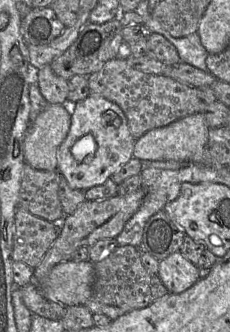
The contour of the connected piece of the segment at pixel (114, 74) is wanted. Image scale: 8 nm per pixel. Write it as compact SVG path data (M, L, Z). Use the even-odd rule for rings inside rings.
M124 55L107 61L103 67L90 74L90 95L101 96L119 105L127 117L131 134L137 140L149 130L166 126L187 115L203 112L206 105L197 95L197 88L186 85L166 75L156 75L137 70L130 66Z

